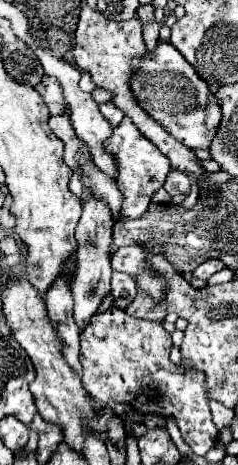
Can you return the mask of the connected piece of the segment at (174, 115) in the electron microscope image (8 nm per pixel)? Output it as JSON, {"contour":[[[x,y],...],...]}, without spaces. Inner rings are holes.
{"contour":[[[159,41],[153,51],[145,51],[143,57],[131,61],[131,65],[131,93],[135,93],[135,101],[147,111],[147,115],[189,149],[209,149],[221,121],[219,103],[207,83],[187,61],[183,61],[177,49],[165,41]]]}

